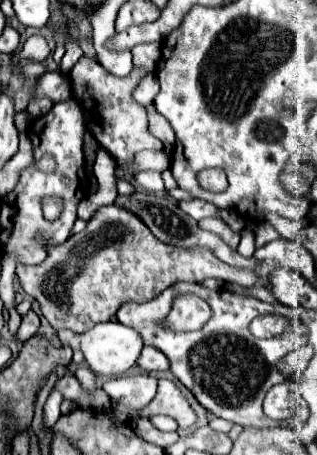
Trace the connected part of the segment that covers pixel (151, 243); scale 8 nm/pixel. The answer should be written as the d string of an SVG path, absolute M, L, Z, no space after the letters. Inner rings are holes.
M106 205L106 207L100 207L86 221L84 231L72 235L62 245L52 247L52 251L48 253L48 257L40 265L18 265L16 273L20 277L22 289L40 303L42 315L48 319L48 323L56 331L70 329L74 333L84 333L84 331L92 329L96 323L100 323L100 321L110 321L116 315L116 311L122 307L122 303L150 301L176 281L202 283L208 277L218 277L218 279L222 279L226 283L238 283L238 285L244 285L244 287L252 287L256 277L268 277L268 265L260 263L260 267L256 271L246 271L246 269L226 265L210 249L180 249L180 247L160 243L152 235L152 231L148 231L148 227L144 227L144 223L140 223L140 219L136 219L136 215L124 211L122 207ZM48 279L50 279L50 285L48 285L50 293L44 295L44 287L46 287Z

